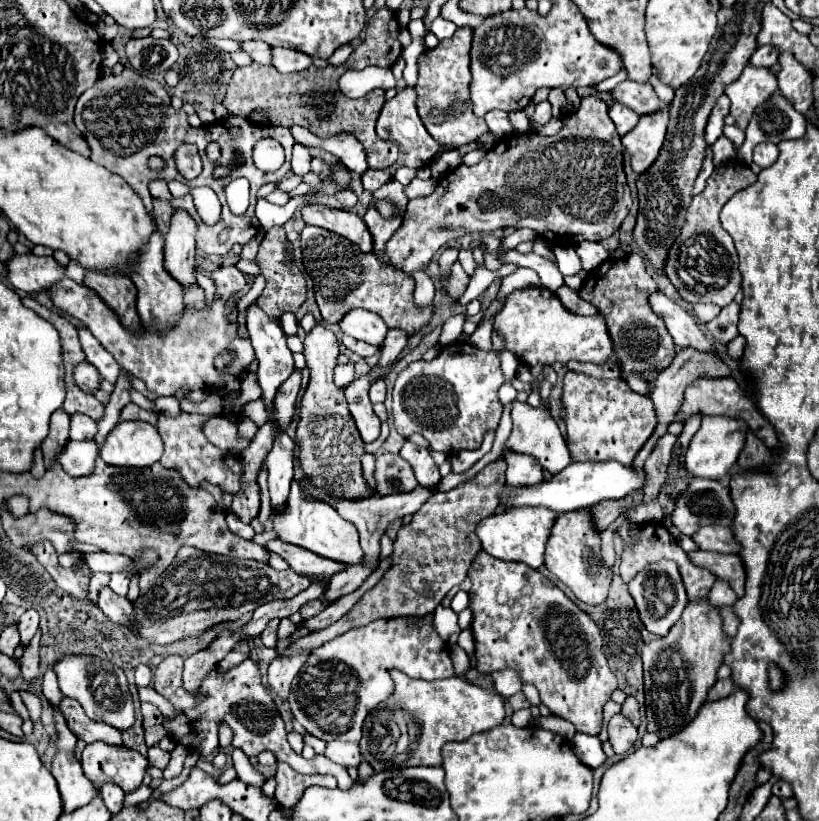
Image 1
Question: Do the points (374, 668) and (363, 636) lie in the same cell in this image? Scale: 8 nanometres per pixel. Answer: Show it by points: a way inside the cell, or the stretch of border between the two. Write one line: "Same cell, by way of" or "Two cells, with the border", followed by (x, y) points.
Same cell, by way of (371, 652)

